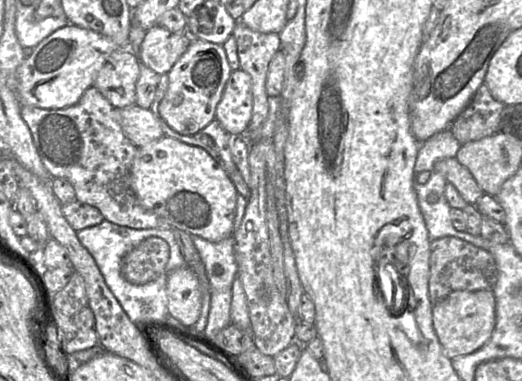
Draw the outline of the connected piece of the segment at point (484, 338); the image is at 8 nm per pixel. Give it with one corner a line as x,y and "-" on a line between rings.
492,290
451,292
433,305
433,326
444,354
453,359
470,354
490,339
496,325
496,300

